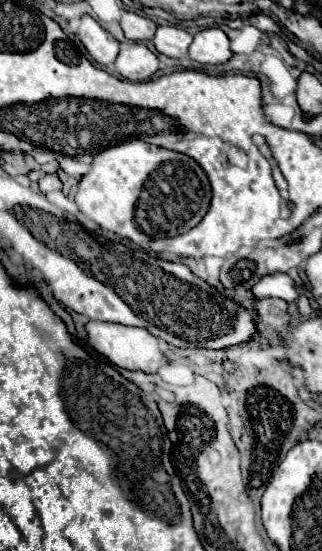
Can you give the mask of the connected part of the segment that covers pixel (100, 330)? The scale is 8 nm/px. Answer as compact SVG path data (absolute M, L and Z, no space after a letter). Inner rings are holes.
M89 320L85 324L85 334L87 334L87 344L93 350L97 350L101 356L105 356L117 368L143 372L143 374L157 374L161 366L171 364L171 360L167 358L167 354L159 346L159 338L155 338L145 328L125 326L125 324L115 324L115 322Z

